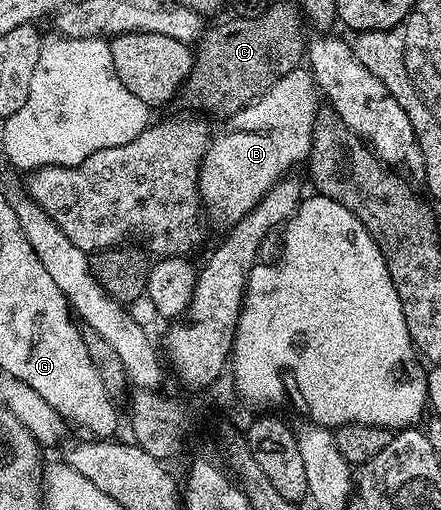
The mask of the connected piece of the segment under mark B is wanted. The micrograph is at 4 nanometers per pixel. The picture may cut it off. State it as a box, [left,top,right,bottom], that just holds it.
[200,66,318,226]

